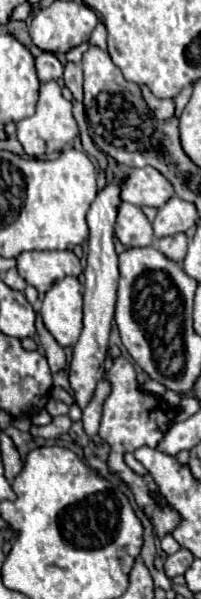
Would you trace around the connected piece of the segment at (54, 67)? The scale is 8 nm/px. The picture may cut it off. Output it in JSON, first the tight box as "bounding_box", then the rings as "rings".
{"bounding_box":[35,52,62,83],"rings":[[[42,52],[40,56],[37,56],[35,58],[35,67],[41,83],[58,80],[62,76],[62,64],[50,52]]]}

